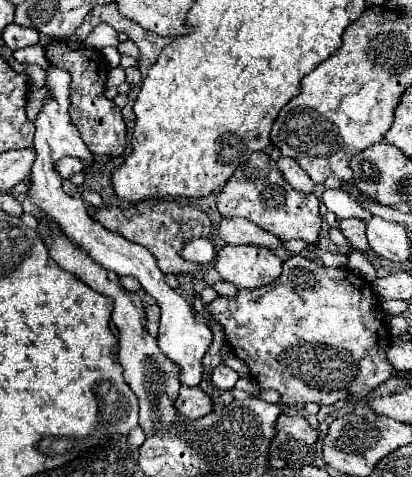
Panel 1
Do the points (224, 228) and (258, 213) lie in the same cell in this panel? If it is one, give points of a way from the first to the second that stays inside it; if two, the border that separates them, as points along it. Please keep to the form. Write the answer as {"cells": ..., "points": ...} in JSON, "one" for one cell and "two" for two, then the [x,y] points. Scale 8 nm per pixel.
{"cells":"two","points":[[223,217],[245,218],[262,228],[262,230],[273,234],[276,238],[282,239],[284,242]]}

